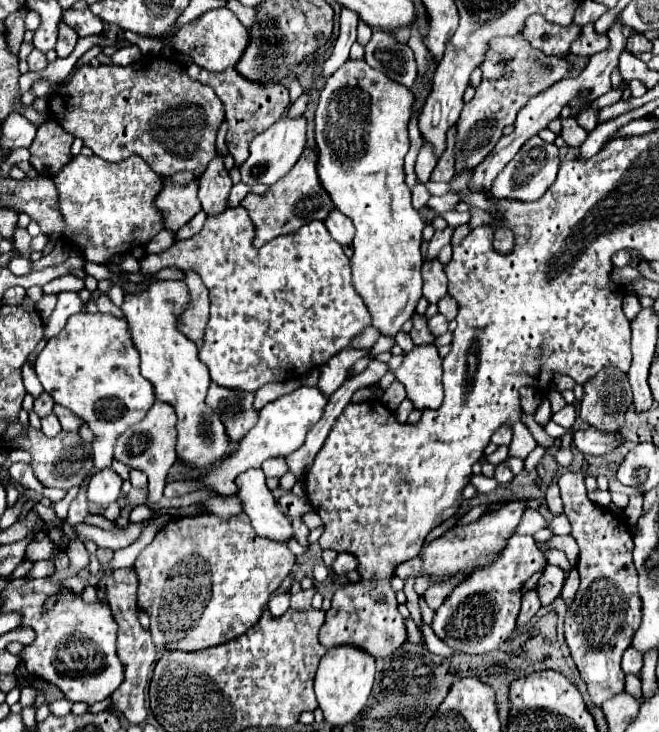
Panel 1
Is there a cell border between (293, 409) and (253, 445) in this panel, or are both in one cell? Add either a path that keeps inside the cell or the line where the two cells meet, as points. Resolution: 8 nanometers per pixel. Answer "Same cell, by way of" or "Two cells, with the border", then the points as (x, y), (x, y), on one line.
Same cell, by way of (274, 427)

